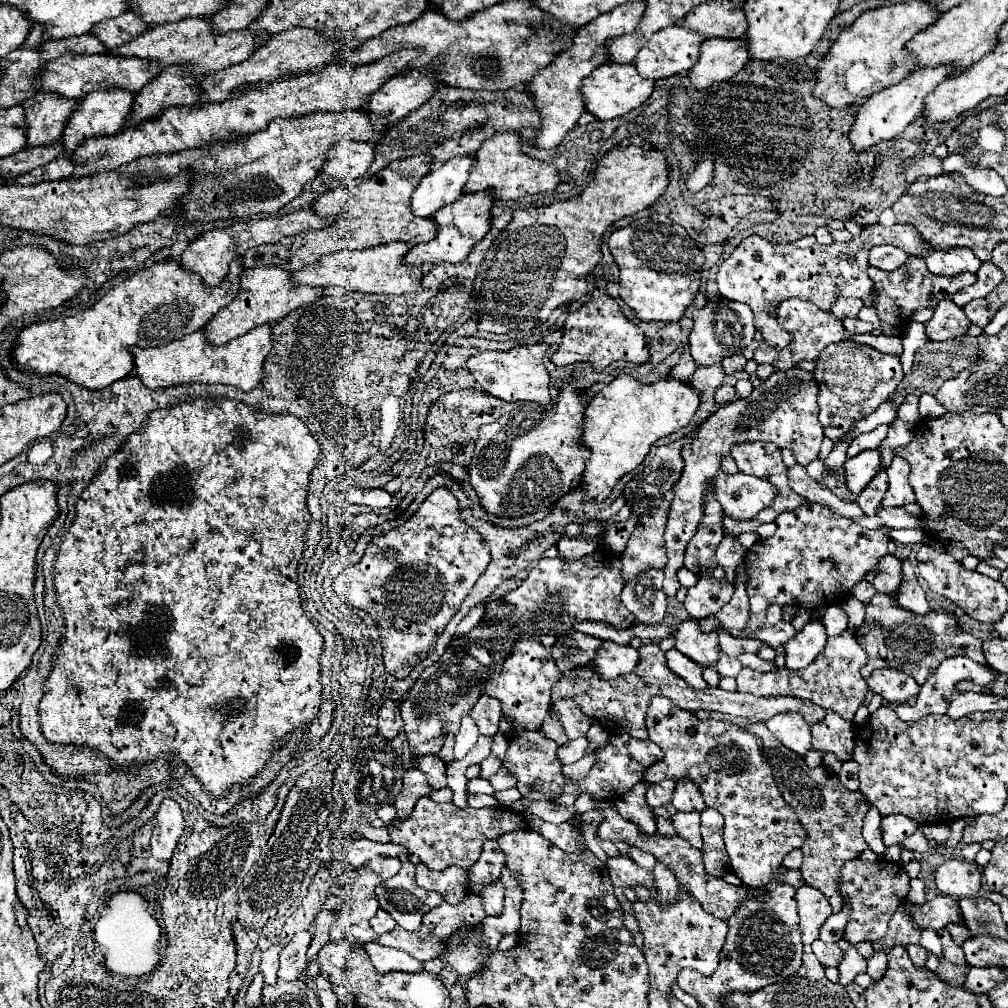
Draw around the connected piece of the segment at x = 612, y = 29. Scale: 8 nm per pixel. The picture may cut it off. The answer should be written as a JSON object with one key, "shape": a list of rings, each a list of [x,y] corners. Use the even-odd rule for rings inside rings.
{"shape":[[[626,2],[622,6],[616,6],[608,14],[594,18],[586,26],[580,26],[576,32],[576,38],[574,38],[574,46],[564,50],[564,54],[560,54],[560,58],[556,58],[556,62],[552,62],[552,66],[538,70],[536,78],[532,82],[528,82],[526,88],[528,88],[530,96],[534,98],[538,110],[540,110],[540,116],[542,116],[542,126],[538,128],[538,134],[534,138],[534,144],[538,148],[556,148],[562,142],[562,138],[576,126],[580,114],[586,110],[584,96],[580,92],[582,80],[588,78],[592,74],[592,70],[596,70],[598,66],[608,62],[608,56],[610,56],[608,40],[634,32],[640,18],[644,16],[644,10],[646,10],[646,2]]]}

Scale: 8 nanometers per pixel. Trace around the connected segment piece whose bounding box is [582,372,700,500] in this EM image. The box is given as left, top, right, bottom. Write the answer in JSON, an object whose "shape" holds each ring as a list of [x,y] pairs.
{"shape":[[[618,374],[606,384],[588,404],[584,422],[584,444],[592,450],[590,462],[586,462],[582,484],[586,486],[586,498],[604,500],[610,496],[614,484],[624,474],[642,464],[650,446],[690,422],[700,406],[700,392],[692,384],[672,378],[660,378],[652,384],[642,384],[630,374]]]}

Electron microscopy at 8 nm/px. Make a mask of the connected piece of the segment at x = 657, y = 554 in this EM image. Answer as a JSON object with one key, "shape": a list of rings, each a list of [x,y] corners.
{"shape":[[[658,508],[648,518],[640,518],[626,550],[622,552],[622,578],[630,582],[640,572],[650,568],[664,570],[668,558],[664,548],[664,530],[668,522],[670,508]]]}

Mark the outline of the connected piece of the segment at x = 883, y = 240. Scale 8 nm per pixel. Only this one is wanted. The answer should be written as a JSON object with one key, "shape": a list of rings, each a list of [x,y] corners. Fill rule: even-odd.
{"shape":[[[882,224],[864,226],[858,236],[850,242],[832,242],[832,244],[814,244],[812,248],[800,250],[792,244],[770,244],[760,236],[750,236],[742,240],[736,250],[720,264],[718,270],[718,290],[724,298],[744,302],[752,308],[756,328],[762,330],[764,340],[774,348],[784,348],[790,342],[790,334],[774,322],[776,306],[786,298],[808,298],[816,306],[830,310],[832,302],[840,296],[844,298],[862,298],[866,300],[872,292],[872,282],[868,278],[856,278],[856,268],[866,270],[866,252],[876,244],[896,244],[910,256],[924,258],[928,270],[942,276],[956,276],[960,272],[976,274],[982,262],[968,248],[932,248],[926,240],[912,228],[912,224],[894,224],[890,228]]]}

